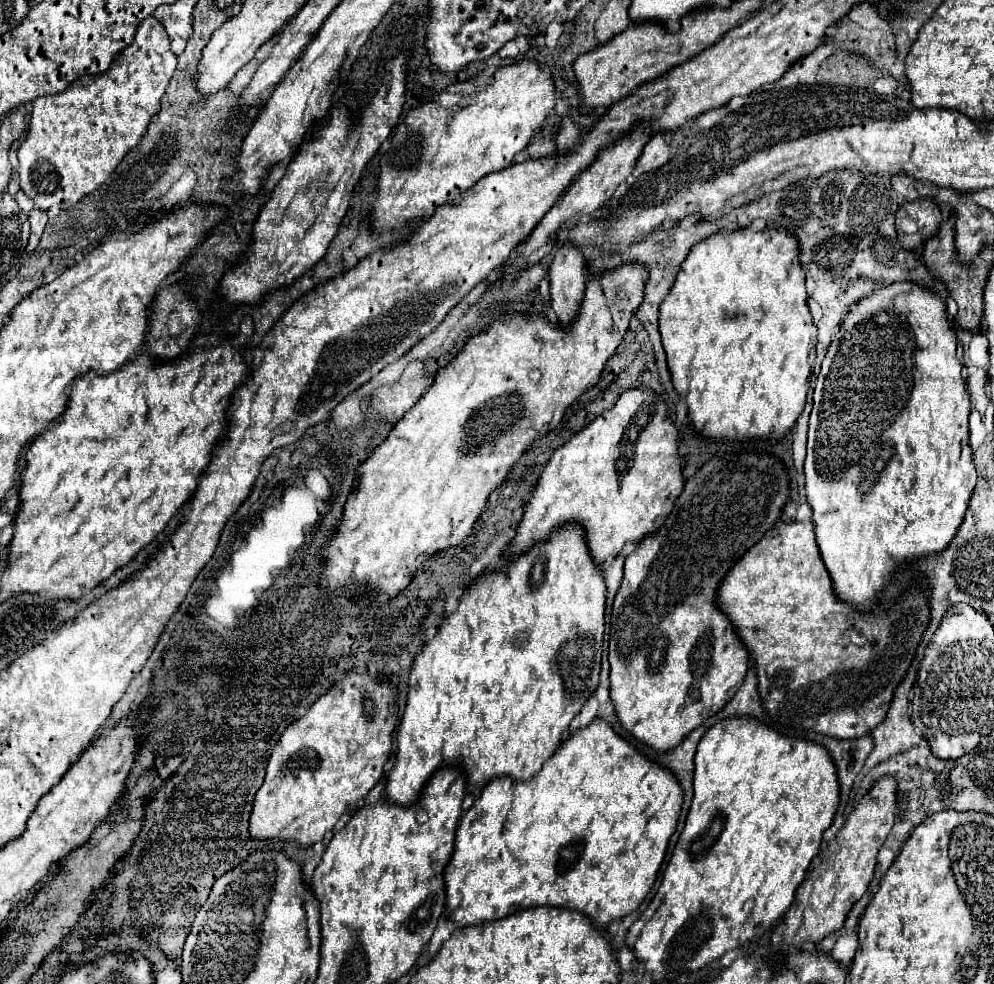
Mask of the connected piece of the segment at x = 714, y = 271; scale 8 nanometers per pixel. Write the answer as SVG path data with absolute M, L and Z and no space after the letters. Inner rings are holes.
M770 226L766 230L754 232L752 228L740 228L740 230L726 230L726 232L716 232L700 242L696 242L686 260L680 266L680 272L676 276L676 284L668 292L668 298L660 304L660 334L662 334L662 344L668 356L668 368L672 372L672 382L674 388L680 392L680 396L688 404L688 418L696 432L708 438L764 438L764 436L774 436L780 438L784 436L800 416L804 402L806 402L806 392L808 392L808 378L810 378L810 364L808 356L810 350L816 346L816 326L812 322L812 314L808 308L808 292L804 286L804 268L800 264L800 250L798 250L798 240L790 230L782 230L780 226Z

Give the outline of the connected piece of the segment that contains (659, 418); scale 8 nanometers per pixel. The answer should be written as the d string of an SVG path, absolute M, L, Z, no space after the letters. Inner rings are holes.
M644 386L624 390L610 410L592 420L554 452L538 480L532 498L526 502L518 534L508 546L508 558L514 558L536 542L546 540L548 534L564 522L578 522L584 526L588 548L596 564L604 564L610 556L620 554L626 542L636 544L646 534L656 532L662 526L664 518L670 514L674 500L684 488L684 458L678 454L678 444L680 432L670 420L660 394L654 392L652 396L652 390Z

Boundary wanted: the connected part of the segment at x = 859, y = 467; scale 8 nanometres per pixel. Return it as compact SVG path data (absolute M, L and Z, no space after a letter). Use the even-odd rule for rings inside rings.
M900 282L894 286L886 286L882 290L874 290L870 296L864 296L862 300L858 300L850 308L850 314L846 314L840 336L830 344L822 360L822 370L818 374L818 382L814 388L814 408L810 414L810 428L808 428L808 456L804 462L806 496L808 496L808 504L814 510L812 520L816 524L818 546L820 546L822 560L832 576L834 590L844 602L860 610L872 608L872 604L882 594L886 582L890 580L898 564L902 566L908 560L914 560L922 554L942 552L952 542L958 526L962 524L964 512L968 508L972 490L976 486L976 468L974 468L972 448L968 440L970 396L966 392L966 382L960 374L962 362L956 358L956 346L958 346L958 338L948 320L946 304L942 302L942 298L924 286Z

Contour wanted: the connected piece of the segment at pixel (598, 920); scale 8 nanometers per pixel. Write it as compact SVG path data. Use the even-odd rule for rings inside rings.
M594 718L586 728L580 728L572 732L560 748L552 754L550 760L544 762L542 770L530 778L528 782L522 780L512 780L508 776L500 776L496 780L490 780L484 788L480 798L474 802L474 806L462 816L462 822L456 830L456 848L450 864L444 870L444 882L446 882L446 916L456 924L456 926L470 926L470 924L480 924L488 920L500 920L506 918L514 912L532 908L532 906L558 906L558 908L570 908L586 914L594 926L608 926L616 918L624 918L632 910L640 906L640 902L646 898L650 888L656 882L660 864L664 860L670 836L676 830L678 816L682 810L684 802L684 788L674 776L672 770L658 766L656 762L650 762L644 754L640 754L630 742L626 742L622 736L614 732L614 728L602 720Z

